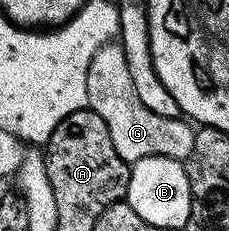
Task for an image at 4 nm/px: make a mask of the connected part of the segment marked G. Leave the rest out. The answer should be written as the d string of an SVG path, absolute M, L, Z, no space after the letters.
M120 42L103 45L95 57L91 57L91 65L87 65L87 101L88 110L99 113L99 117L107 121L111 145L115 145L115 153L119 153L125 163L132 165L143 157L167 157L178 161L189 158L191 145L195 145L194 124L185 117L159 117L159 113L151 113L151 109L139 101L139 93L135 93L135 85L131 85L127 57Z

